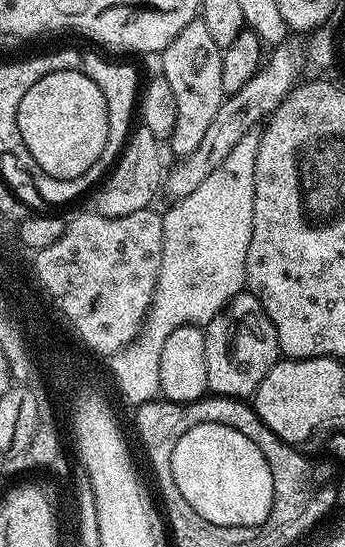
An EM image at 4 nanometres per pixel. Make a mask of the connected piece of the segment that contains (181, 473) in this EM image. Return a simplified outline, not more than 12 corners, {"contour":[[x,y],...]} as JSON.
{"contour":[[190,428],[173,480],[209,524],[259,528],[273,472],[249,436]]}

